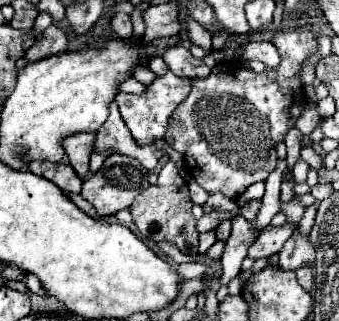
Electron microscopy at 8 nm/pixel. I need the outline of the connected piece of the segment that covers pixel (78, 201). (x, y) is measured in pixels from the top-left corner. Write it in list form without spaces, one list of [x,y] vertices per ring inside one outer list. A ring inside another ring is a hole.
[[[69,195],[69,199],[81,209],[81,211],[85,211],[89,217],[95,217],[95,219],[99,219],[99,215],[97,215],[97,211],[95,211],[95,207],[89,203],[89,201],[85,201],[81,195]]]

